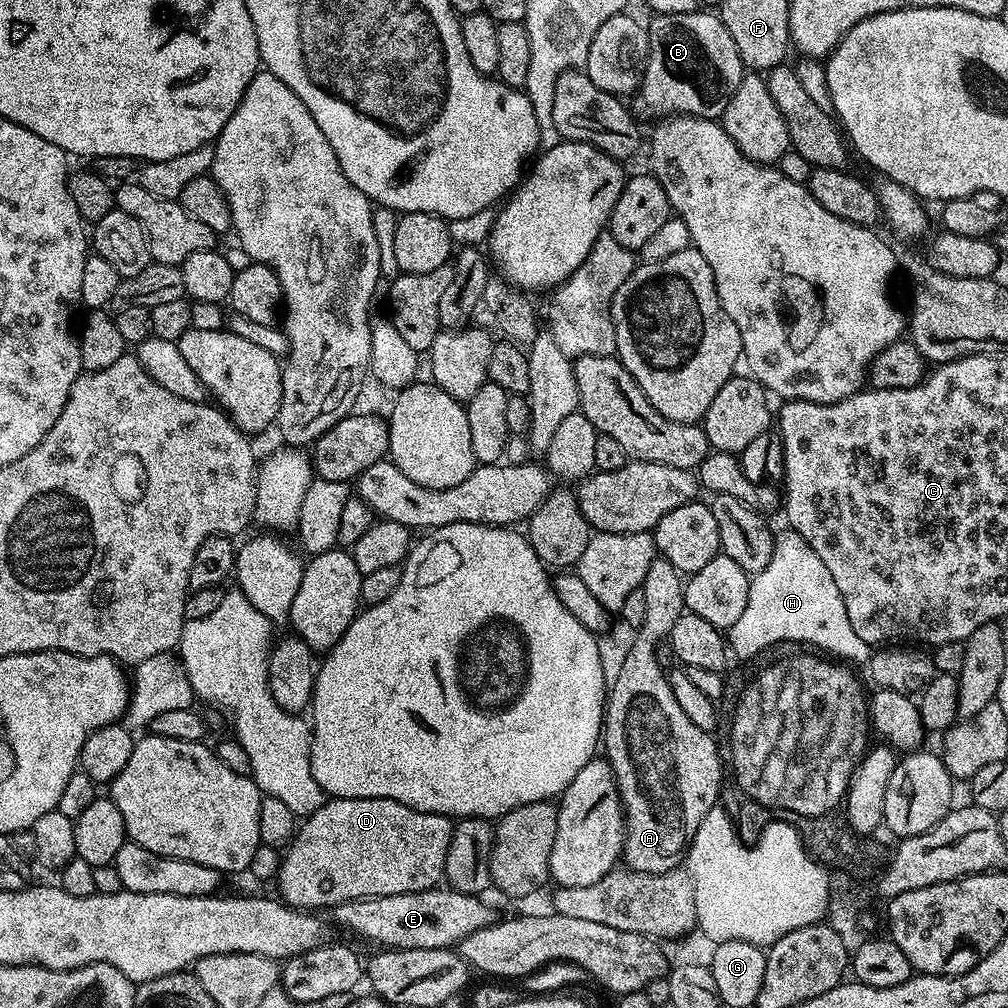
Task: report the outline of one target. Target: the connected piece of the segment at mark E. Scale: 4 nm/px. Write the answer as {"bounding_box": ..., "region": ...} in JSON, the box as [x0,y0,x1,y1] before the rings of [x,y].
{"bounding_box":[331,886,494,949],"region":[[[447,886],[427,888],[425,892],[375,896],[365,900],[342,902],[331,909],[332,920],[344,932],[353,932],[364,940],[373,940],[385,949],[455,949],[474,930],[494,923],[492,908],[480,896],[467,896]]]}

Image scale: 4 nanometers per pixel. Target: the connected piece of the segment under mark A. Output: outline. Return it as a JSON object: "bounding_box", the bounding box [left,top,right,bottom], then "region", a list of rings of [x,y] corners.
{"bounding_box":[602,558,720,874],"region":[[[657,558],[650,562],[650,570],[646,572],[646,578],[643,582],[644,593],[646,594],[646,618],[642,618],[642,626],[635,629],[632,645],[628,648],[628,653],[624,656],[624,661],[620,664],[620,669],[616,672],[616,681],[611,681],[610,687],[606,692],[606,707],[604,710],[604,722],[602,725],[602,752],[606,757],[608,765],[612,767],[612,773],[616,775],[616,788],[620,792],[620,804],[624,807],[624,849],[622,851],[622,860],[633,872],[649,872],[650,874],[662,874],[670,871],[671,868],[681,867],[685,859],[688,846],[692,842],[692,835],[702,826],[702,818],[710,814],[710,810],[717,807],[720,796],[720,752],[716,749],[713,733],[698,730],[690,718],[682,711],[682,706],[678,706],[678,698],[674,698],[674,690],[670,690],[668,685],[668,672],[664,671],[662,666],[658,666],[658,658],[655,657],[655,651],[660,640],[665,639],[678,622],[678,618],[686,611],[684,606],[684,585],[681,573],[677,572],[670,562],[663,558]]]}

